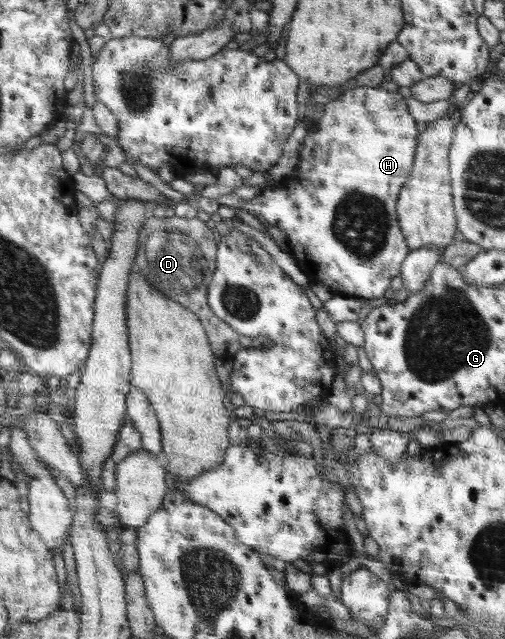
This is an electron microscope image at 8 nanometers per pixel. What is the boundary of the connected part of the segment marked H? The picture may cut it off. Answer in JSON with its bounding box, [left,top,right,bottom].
[217,86,419,300]

